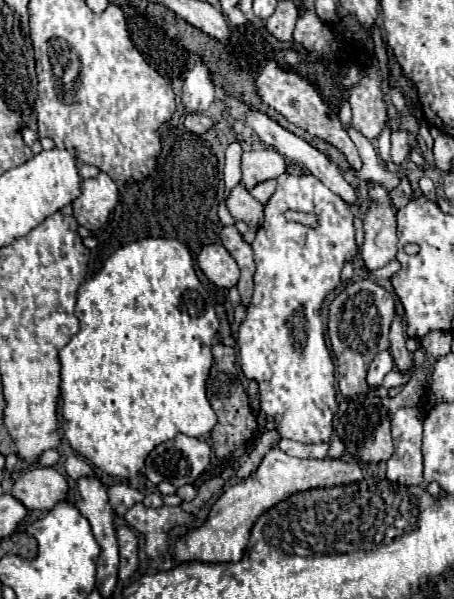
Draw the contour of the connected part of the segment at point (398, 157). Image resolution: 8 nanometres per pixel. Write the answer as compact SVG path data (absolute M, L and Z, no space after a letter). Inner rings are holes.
M396 131L392 133L392 163L402 165L408 159L408 153L416 139L408 131Z

